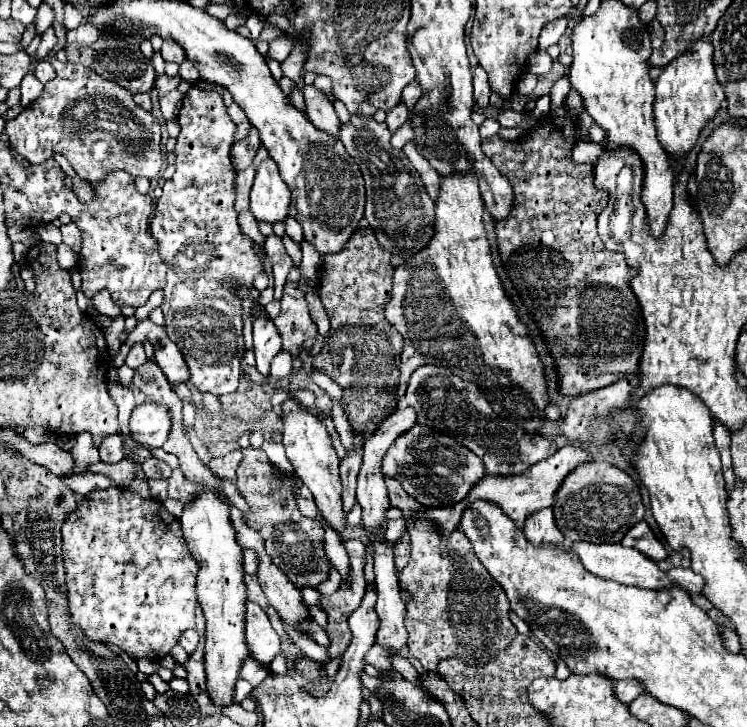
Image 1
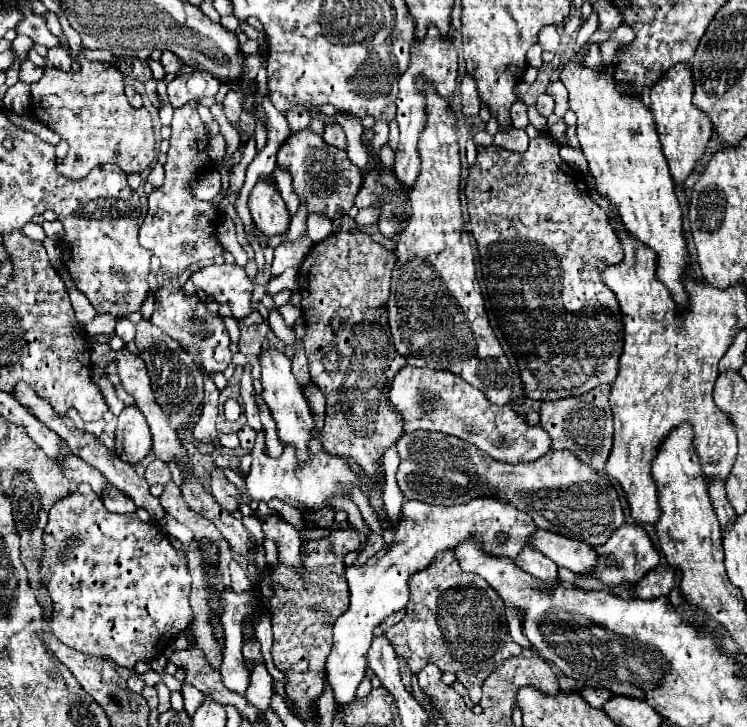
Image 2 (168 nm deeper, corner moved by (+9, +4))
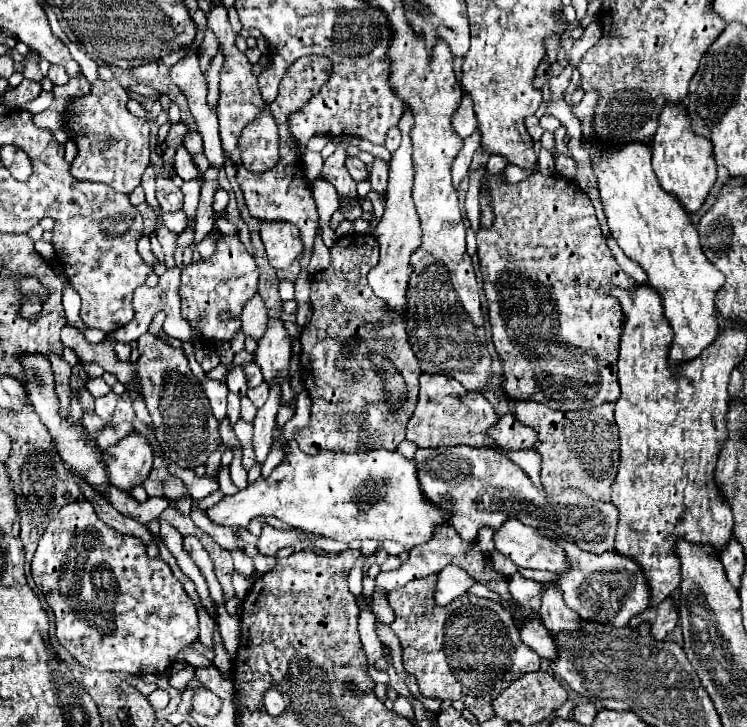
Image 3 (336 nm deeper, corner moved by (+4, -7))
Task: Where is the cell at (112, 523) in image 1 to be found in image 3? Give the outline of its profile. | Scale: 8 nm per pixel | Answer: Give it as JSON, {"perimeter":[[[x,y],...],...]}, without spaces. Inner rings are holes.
{"perimeter":[[[87,500],[67,504],[49,522],[35,550],[31,574],[55,614],[59,644],[89,670],[161,674],[175,662],[183,646],[197,640],[197,606],[173,576],[169,564],[161,556],[149,558],[141,538],[119,534],[103,524]]]}

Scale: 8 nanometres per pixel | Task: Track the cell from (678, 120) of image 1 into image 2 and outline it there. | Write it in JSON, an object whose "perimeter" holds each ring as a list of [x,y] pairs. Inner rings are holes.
{"perimeter":[[[680,65],[680,69],[672,69],[672,73],[666,73],[664,77],[660,77],[660,81],[656,81],[656,85],[650,91],[650,99],[652,99],[650,111],[654,115],[658,139],[668,159],[670,175],[680,187],[684,185],[688,175],[694,171],[696,163],[702,159],[712,135],[712,123],[708,121],[708,117],[704,117],[704,113],[700,113],[692,105],[692,93],[694,93],[692,75],[688,73],[686,65]]]}

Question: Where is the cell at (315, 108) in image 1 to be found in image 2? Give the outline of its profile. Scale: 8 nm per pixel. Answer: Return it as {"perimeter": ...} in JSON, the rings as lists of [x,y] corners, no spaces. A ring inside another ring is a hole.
{"perimeter":[[[326,125],[326,131],[324,131],[324,141],[332,147],[338,147],[338,149],[344,149],[348,147],[346,143],[346,135],[344,135],[344,129],[340,125]]]}

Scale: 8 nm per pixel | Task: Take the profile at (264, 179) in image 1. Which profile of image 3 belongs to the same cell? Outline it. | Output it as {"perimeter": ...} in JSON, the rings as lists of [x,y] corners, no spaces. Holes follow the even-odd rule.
{"perimeter":[[[261,224],[261,240],[265,244],[273,268],[289,268],[301,256],[301,238],[295,224]]]}

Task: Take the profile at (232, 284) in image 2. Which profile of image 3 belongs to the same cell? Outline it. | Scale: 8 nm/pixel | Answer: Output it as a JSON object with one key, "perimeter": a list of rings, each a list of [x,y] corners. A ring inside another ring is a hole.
{"perimeter":[[[221,236],[217,254],[211,260],[199,260],[183,268],[181,272],[181,314],[193,326],[197,326],[207,342],[231,340],[233,334],[241,328],[241,310],[247,300],[257,292],[259,270],[255,258],[245,250],[237,236]],[[227,310],[235,316],[235,320],[221,322],[219,312]]]}

